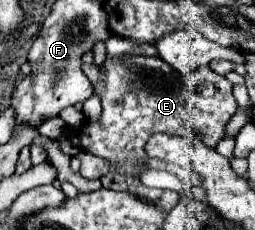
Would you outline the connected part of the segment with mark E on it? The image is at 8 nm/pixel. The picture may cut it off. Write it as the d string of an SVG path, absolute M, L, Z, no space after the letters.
M129 57L127 61L105 61L101 71L95 65L83 65L83 71L101 97L103 115L99 123L83 123L77 127L81 149L115 163L117 171L133 177L143 173L135 165L137 159L143 159L149 169L159 167L155 165L155 159L145 153L145 143L153 133L189 135L193 131L213 149L221 141L225 125L237 111L233 85L209 67L197 69L191 77L179 77L159 57Z

